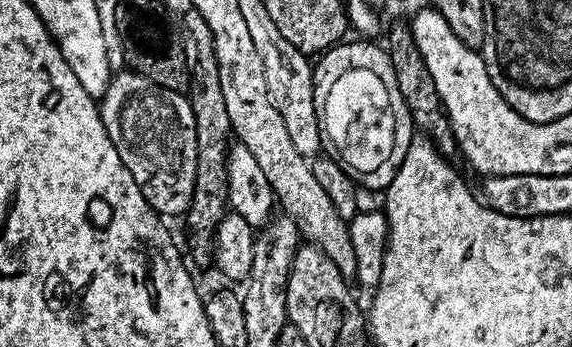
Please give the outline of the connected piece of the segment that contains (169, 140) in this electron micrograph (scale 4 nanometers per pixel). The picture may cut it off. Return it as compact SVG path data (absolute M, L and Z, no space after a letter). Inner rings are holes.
M125 68L110 77L107 92L99 100L99 109L103 128L107 128L107 136L119 152L119 160L123 160L135 184L139 184L151 209L162 216L184 215L193 202L193 189L197 184L197 121L188 97L182 91L155 84L146 74Z

